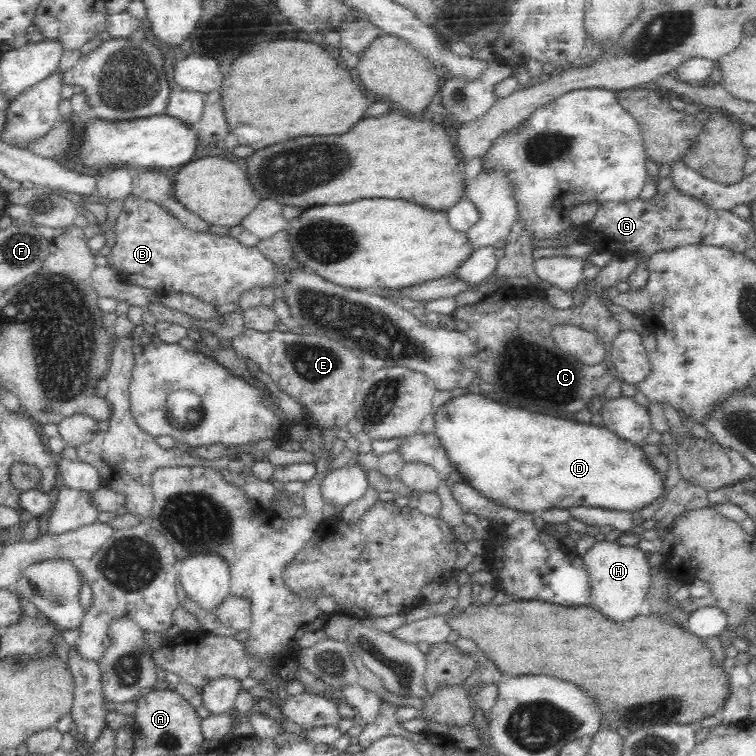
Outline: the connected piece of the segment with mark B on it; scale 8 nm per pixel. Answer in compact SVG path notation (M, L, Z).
M128 196L116 218L116 241L106 256L106 266L118 269L128 284L150 288L160 296L167 293L192 294L216 305L234 302L252 287L270 285L275 290L274 264L258 247L247 247L231 236L197 232L182 225L158 202Z

